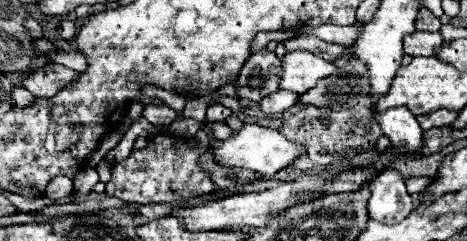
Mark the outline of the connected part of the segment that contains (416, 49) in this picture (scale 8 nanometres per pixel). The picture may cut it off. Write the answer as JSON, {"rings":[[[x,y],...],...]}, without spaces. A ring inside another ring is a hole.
{"rings":[[[414,32],[404,36],[404,52],[410,56],[432,56],[440,44],[442,36],[438,32]]]}

